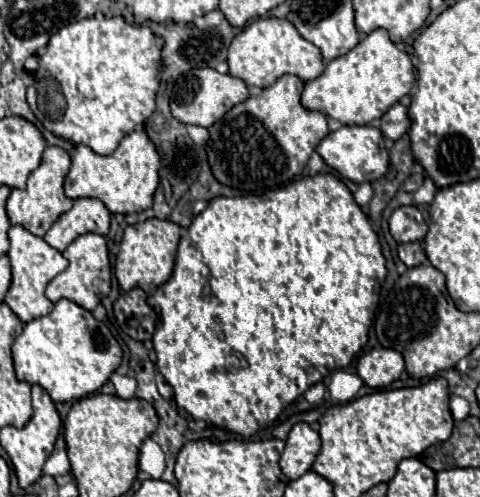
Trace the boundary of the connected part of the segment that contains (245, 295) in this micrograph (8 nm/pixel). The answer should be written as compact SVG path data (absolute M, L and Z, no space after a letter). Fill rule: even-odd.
M316 174L294 180L280 190L270 190L262 196L238 196L238 198L214 198L208 208L198 214L186 234L180 238L176 266L168 282L164 282L150 298L148 304L158 312L158 324L152 336L156 366L164 376L166 384L174 390L174 402L180 412L192 416L194 420L204 420L228 434L238 434L250 438L260 430L268 428L282 410L300 398L310 386L322 382L324 376L338 368L346 368L368 342L368 328L372 324L374 308L378 304L378 284L386 278L386 260L378 236L370 228L368 216L354 202L350 190L334 174Z

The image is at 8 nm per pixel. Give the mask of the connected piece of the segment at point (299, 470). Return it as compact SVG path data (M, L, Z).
M296 424L286 440L284 454L280 456L280 468L288 480L296 480L312 468L320 452L320 436L308 424Z

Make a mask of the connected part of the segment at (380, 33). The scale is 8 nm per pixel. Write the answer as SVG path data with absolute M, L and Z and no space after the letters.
M374 30L348 54L326 64L324 72L306 82L302 92L302 106L316 110L328 118L340 120L346 126L368 126L382 118L382 114L410 92L414 84L414 70L410 56L400 52L388 38L386 30Z

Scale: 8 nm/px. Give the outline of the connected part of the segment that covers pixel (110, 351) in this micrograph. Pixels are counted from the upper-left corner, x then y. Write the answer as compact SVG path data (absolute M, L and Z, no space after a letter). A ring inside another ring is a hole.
M60 300L56 302L50 314L34 318L32 322L24 324L22 334L14 340L12 358L18 380L42 386L54 402L68 402L68 400L86 398L88 394L94 394L98 388L102 388L102 384L106 384L110 374L120 366L122 350L104 322L94 320L94 316L88 310L80 308L78 304L70 300Z

